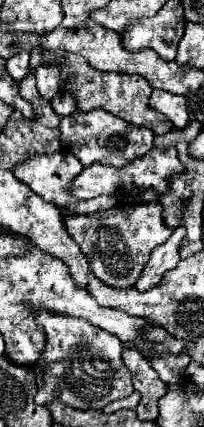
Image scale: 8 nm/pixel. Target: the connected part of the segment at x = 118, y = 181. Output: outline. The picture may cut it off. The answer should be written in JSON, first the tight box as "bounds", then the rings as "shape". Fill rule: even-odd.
{"bounds":[71,150,183,200],"shape":[[[149,150],[143,158],[137,158],[125,168],[115,168],[115,166],[103,166],[103,164],[91,164],[83,168],[83,172],[71,182],[71,196],[77,200],[89,200],[101,194],[115,194],[115,196],[135,196],[137,190],[141,188],[155,188],[159,194],[167,192],[169,186],[169,176],[183,172],[183,164],[177,160],[177,152],[171,150]]]}

